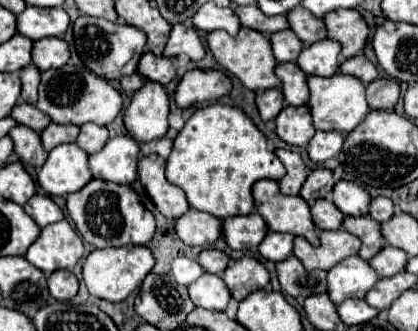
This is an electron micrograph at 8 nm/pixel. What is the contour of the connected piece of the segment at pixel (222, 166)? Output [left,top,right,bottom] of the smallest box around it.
[166,104,284,220]

